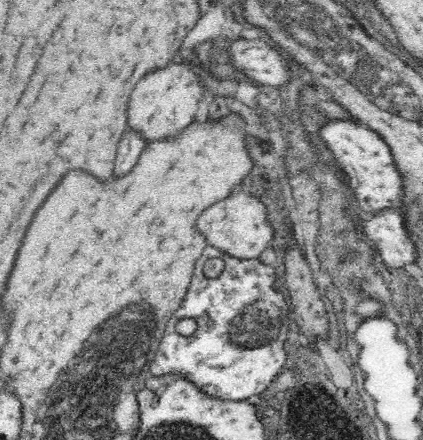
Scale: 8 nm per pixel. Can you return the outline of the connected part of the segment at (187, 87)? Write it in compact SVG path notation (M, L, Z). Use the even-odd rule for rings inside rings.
M170 62L166 68L158 68L154 72L148 72L134 88L130 96L130 108L128 108L128 126L142 132L146 140L150 136L168 136L170 132L178 132L178 128L184 128L194 120L198 102L202 96L200 80L190 70L190 62Z

